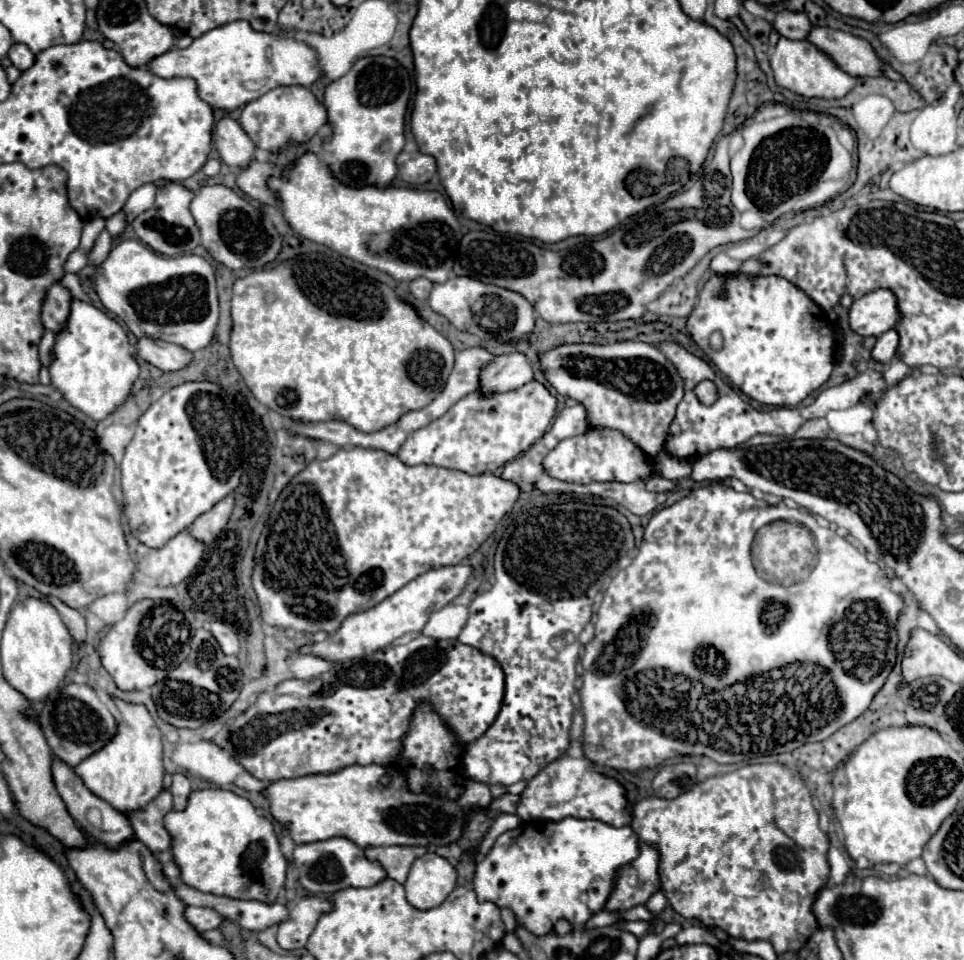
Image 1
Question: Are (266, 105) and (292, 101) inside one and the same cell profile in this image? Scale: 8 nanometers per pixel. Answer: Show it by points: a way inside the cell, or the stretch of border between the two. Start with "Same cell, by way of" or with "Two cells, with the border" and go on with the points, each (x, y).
Same cell, by way of (281, 110)

